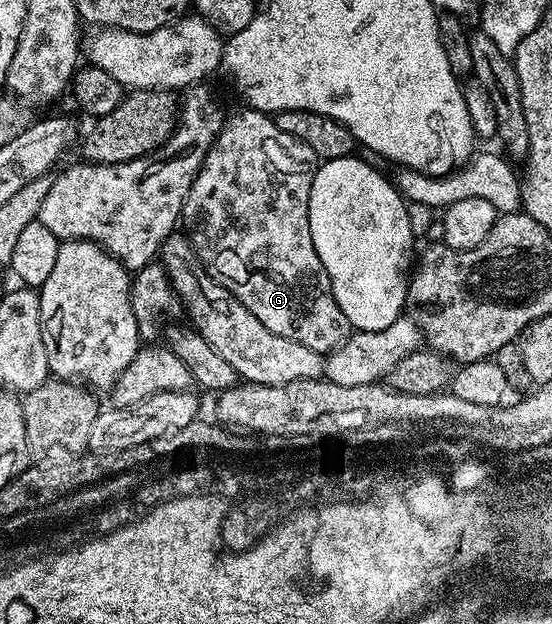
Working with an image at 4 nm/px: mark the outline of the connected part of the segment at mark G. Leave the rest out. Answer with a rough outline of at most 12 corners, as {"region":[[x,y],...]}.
{"region":[[225,121],[184,201],[205,272],[327,356],[353,329],[310,236],[316,153]]}

